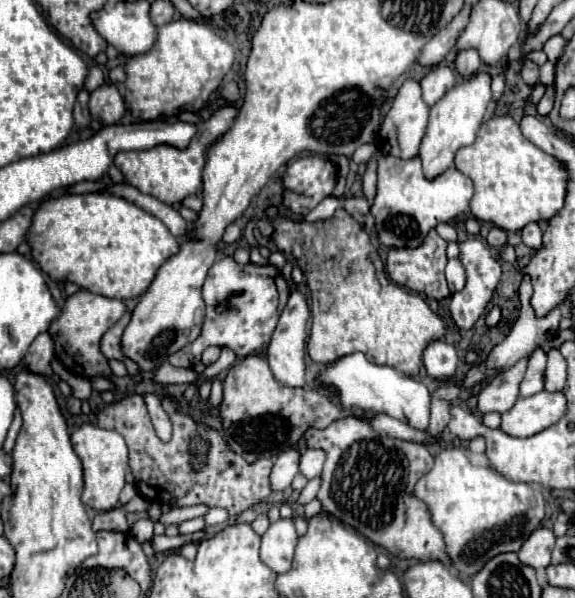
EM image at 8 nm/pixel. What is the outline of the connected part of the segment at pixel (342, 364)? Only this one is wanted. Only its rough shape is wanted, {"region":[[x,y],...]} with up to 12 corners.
{"region":[[351,353],[315,383],[343,407],[429,427],[431,395],[413,377]]}

